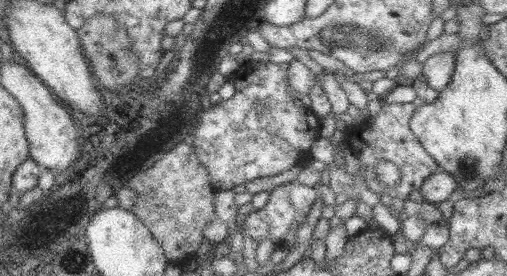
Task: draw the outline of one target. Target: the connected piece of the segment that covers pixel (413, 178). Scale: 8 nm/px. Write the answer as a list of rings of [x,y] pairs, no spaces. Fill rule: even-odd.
[[[408,102],[407,104],[386,104],[382,103],[382,110],[378,112],[378,116],[368,119],[368,126],[362,130],[362,150],[360,144],[350,144],[349,148],[356,150],[357,160],[359,160],[360,168],[365,169],[362,174],[362,181],[366,183],[366,187],[370,191],[379,195],[388,195],[390,198],[408,199],[409,196],[415,196],[422,183],[428,176],[432,176],[434,172],[440,170],[436,160],[429,156],[416,136],[409,130],[409,121],[414,115],[417,106]],[[380,160],[392,162],[396,164],[400,170],[400,183],[396,187],[386,187],[377,180],[376,164]]]

